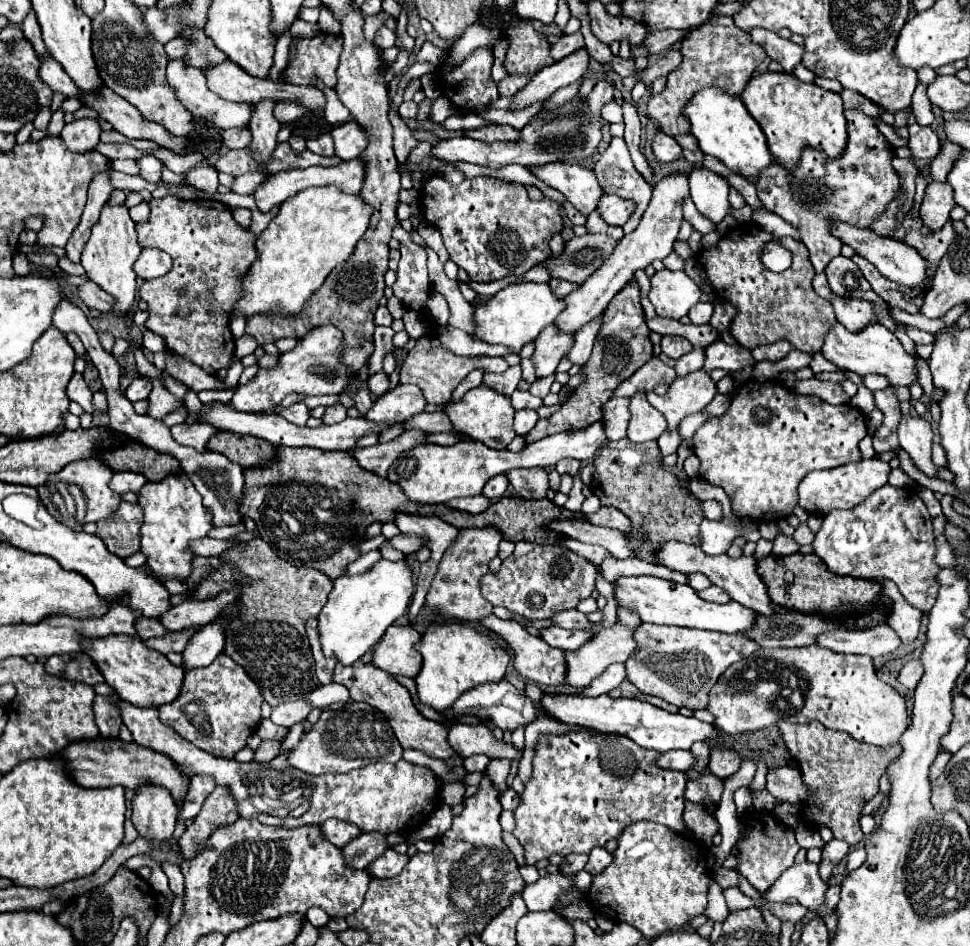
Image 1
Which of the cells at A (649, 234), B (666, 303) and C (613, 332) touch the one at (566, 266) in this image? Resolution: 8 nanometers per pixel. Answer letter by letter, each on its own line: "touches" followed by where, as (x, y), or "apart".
A: touches (601, 264)
B: apart
C: apart

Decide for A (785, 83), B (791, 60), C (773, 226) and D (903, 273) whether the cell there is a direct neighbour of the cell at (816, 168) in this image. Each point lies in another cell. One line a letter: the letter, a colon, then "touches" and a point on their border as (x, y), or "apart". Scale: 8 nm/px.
A: touches (819, 148)
B: apart
C: touches (785, 221)
D: touches (849, 225)

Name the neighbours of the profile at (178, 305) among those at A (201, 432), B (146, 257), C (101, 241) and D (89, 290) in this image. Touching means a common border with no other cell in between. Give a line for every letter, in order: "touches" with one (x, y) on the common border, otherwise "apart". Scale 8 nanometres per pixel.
A: apart
B: touches (163, 251)
C: touches (137, 238)
D: apart

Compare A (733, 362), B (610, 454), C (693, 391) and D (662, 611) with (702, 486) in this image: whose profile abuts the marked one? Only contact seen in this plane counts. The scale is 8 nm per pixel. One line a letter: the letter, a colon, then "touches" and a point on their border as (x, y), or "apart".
A: apart
B: touches (692, 493)
C: apart
D: apart

